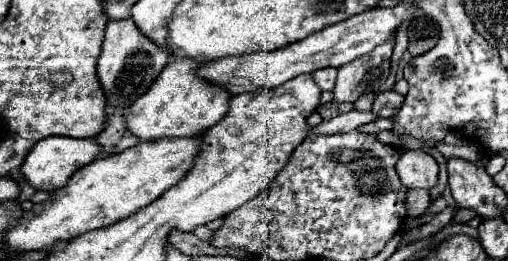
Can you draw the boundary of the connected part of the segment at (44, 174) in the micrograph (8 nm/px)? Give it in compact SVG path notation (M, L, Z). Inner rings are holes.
M47 136L45 140L39 140L31 152L27 154L21 172L25 180L35 188L35 190L45 190L53 192L55 188L61 188L67 178L73 174L73 170L79 170L81 166L87 166L101 154L101 146L95 146L91 140L73 140L67 136Z

